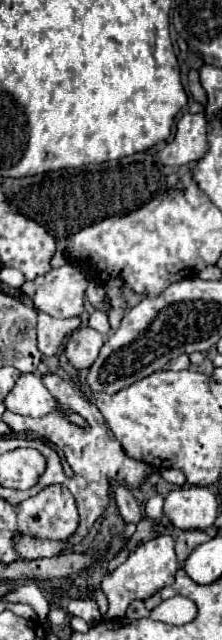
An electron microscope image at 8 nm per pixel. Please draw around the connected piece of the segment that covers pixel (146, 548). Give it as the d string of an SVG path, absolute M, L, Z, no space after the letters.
M158 535L158 537L138 545L136 551L130 555L130 559L126 559L126 563L122 563L112 575L106 575L102 581L102 589L110 603L104 619L124 617L130 601L134 601L134 599L144 601L150 595L154 595L154 591L174 583L174 575L176 575L178 567L180 565L176 561L176 553L174 553L174 539L170 535Z

